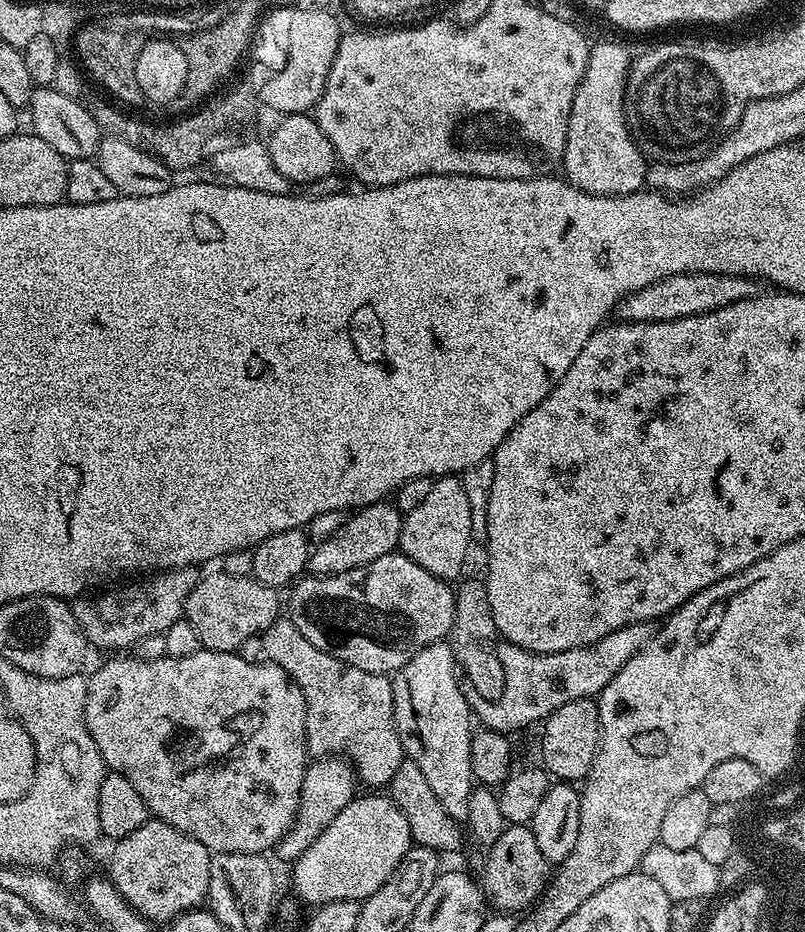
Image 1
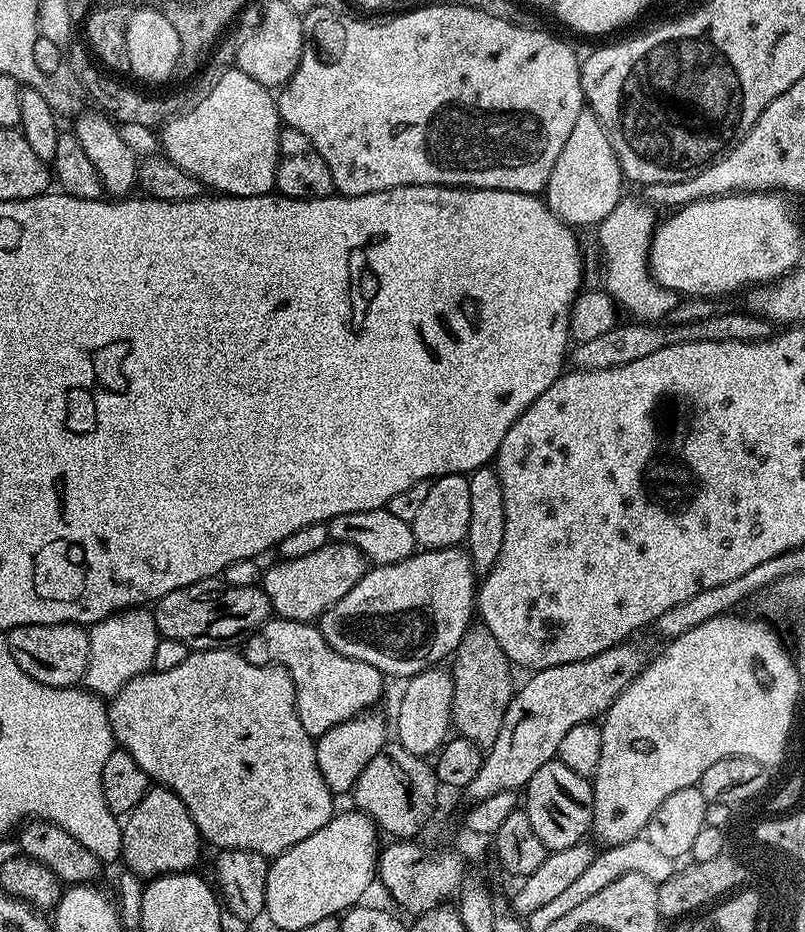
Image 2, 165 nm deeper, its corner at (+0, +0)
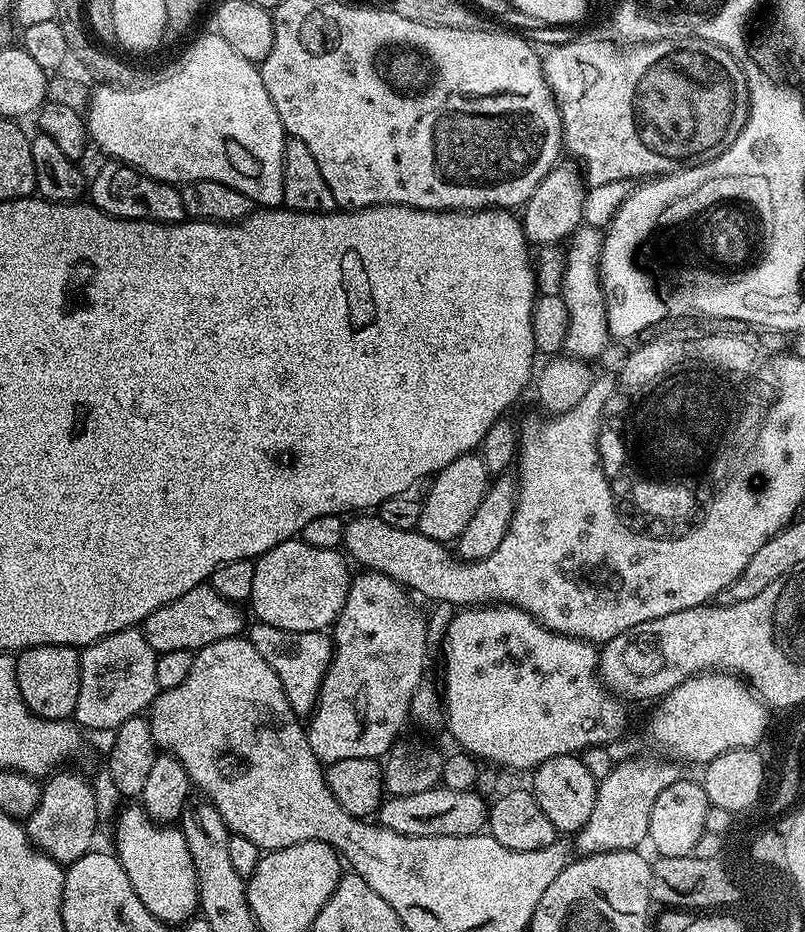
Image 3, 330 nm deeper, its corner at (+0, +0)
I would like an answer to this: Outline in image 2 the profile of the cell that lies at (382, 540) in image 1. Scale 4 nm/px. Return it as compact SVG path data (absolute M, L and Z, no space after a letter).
M335 542L322 546L322 550L314 550L314 554L306 554L306 558L277 559L275 563L269 568L263 569L262 587L273 613L282 620L319 621L321 614L330 606L334 606L334 602L338 602L338 598L342 598L345 594L350 594L350 590L354 590L354 586L362 579L366 571L366 561L358 550L358 546Z

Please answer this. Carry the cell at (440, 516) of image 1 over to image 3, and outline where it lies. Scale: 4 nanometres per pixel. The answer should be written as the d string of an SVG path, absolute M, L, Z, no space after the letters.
M468 452L462 458L454 458L450 466L446 466L431 477L428 493L422 506L419 532L426 538L434 538L441 542L454 542L466 530L470 518L478 510L482 498L488 493L490 475L480 454Z

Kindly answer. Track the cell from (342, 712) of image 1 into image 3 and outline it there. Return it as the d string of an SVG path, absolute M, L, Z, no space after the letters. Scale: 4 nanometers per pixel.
M253 623L247 629L246 639L252 643L254 650L270 662L270 670L278 674L278 682L282 682L282 690L286 690L286 702L294 710L294 714L301 718L311 717L316 709L316 699L320 696L320 687L324 681L330 662L334 645L332 637L327 631L322 632L291 632L278 630L278 626Z

